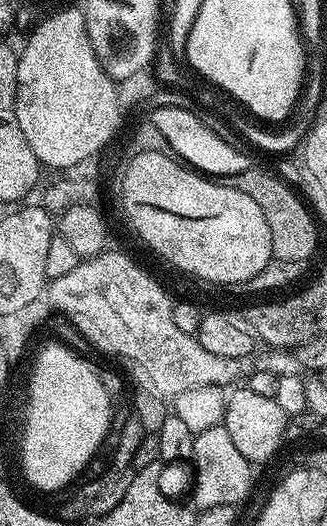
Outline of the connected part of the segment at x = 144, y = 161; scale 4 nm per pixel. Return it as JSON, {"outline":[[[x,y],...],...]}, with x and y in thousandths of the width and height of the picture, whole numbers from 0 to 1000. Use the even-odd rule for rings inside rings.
{"outline":[[[437,289],[407,293],[398,302],[382,340],[370,346],[370,384],[382,390],[382,407],[410,441],[535,511],[593,521],[627,536],[667,536],[676,544],[725,548],[740,536],[768,532],[768,525],[804,517],[804,510],[835,496],[829,433],[817,433],[817,416],[768,373],[697,350],[676,348],[673,354],[664,348],[673,344],[557,312],[517,293]]]}

